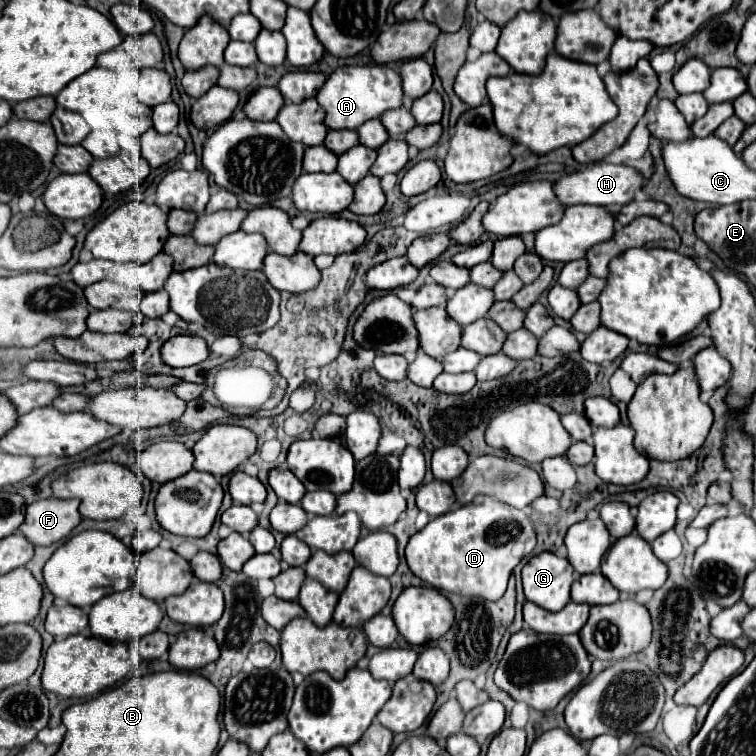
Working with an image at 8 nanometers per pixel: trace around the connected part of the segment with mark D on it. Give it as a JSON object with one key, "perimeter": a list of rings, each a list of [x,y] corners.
{"perimeter":[[[477,496],[471,504],[451,510],[449,514],[433,518],[423,530],[411,536],[405,558],[411,572],[423,582],[431,584],[441,592],[455,592],[461,596],[477,596],[485,600],[499,600],[505,594],[507,580],[513,568],[535,548],[535,528],[523,510],[511,508],[495,498]]]}

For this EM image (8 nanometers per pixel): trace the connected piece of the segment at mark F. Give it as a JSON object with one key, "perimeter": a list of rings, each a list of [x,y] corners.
{"perimeter":[[[47,498],[27,506],[25,522],[19,526],[21,534],[35,546],[49,546],[63,540],[81,522],[79,500]]]}

